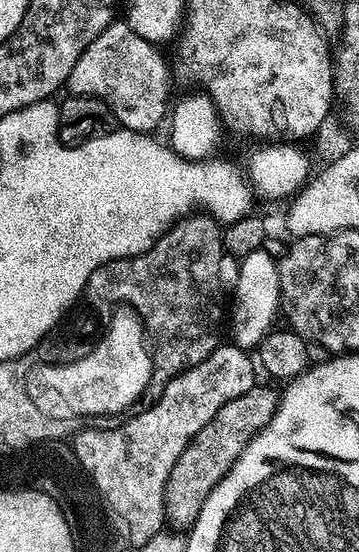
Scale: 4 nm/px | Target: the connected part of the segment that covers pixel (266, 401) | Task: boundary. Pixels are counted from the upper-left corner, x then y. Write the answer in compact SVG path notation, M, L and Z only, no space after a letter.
M256 385L241 397L233 397L233 401L225 401L221 409L213 416L213 421L185 445L185 453L177 457L177 465L173 465L173 473L169 473L167 482L166 509L167 523L177 529L190 528L197 521L201 513L201 505L205 505L205 497L222 481L225 473L245 453L245 449L278 410L281 400L280 392L275 392L271 387Z

